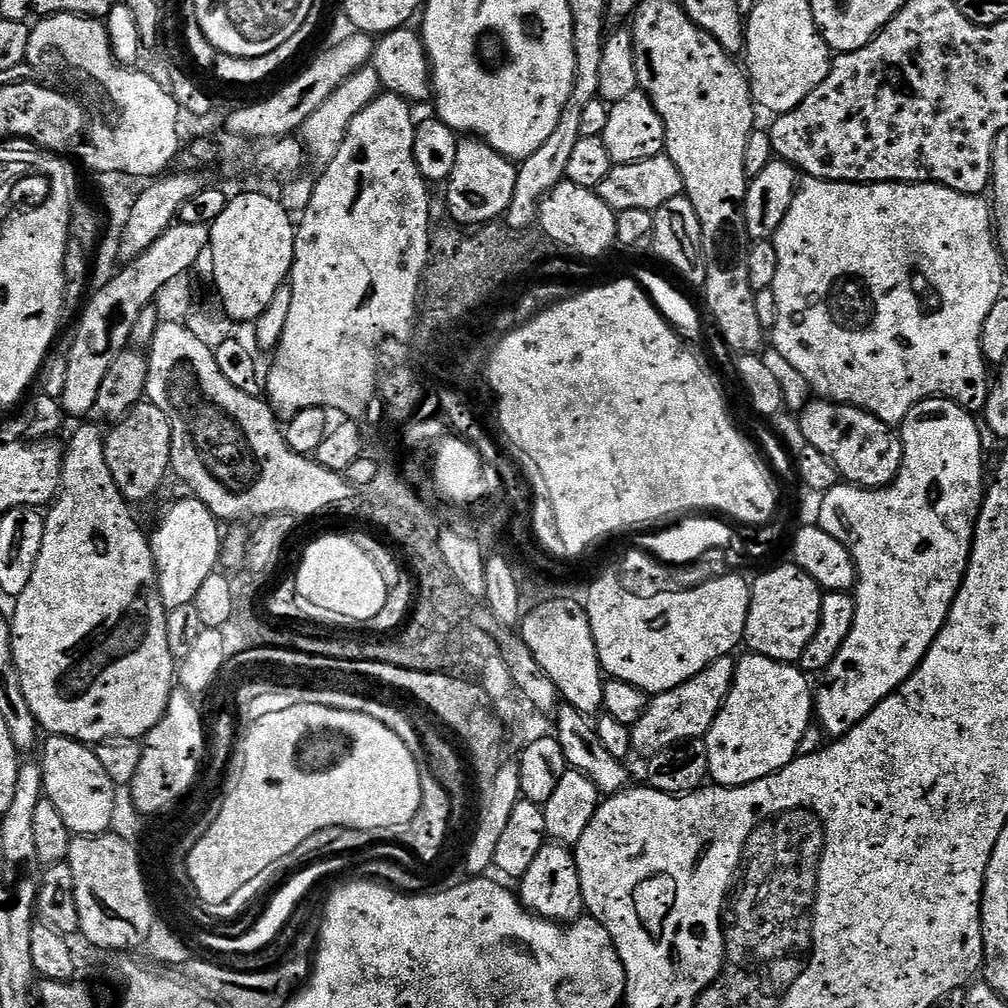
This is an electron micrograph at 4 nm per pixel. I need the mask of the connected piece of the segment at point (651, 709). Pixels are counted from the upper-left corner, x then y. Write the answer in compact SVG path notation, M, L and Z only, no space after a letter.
M723 656L706 666L694 678L682 682L682 686L655 693L648 701L646 714L642 714L642 718L631 725L633 753L637 757L640 755L651 758L676 744L707 737L714 718L722 710L730 694L735 673L736 660L732 656Z

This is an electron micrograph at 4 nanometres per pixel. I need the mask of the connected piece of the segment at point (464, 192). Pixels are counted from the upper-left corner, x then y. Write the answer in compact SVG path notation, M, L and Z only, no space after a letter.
M464 138L458 143L458 158L454 170L448 175L448 212L460 226L479 226L499 221L514 198L517 165L494 150L485 140Z

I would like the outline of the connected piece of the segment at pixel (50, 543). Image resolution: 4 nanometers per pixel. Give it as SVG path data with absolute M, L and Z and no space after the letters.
M84 424L73 434L68 448L66 444L63 449L62 487L44 516L42 550L38 550L38 562L34 562L34 574L30 578L30 586L26 586L26 590L22 590L22 594L15 597L16 609L10 612L14 666L20 672L22 694L26 694L26 702L34 714L36 723L45 733L68 736L72 740L79 740L80 743L89 746L105 744L108 740L140 740L147 736L150 730L154 730L154 726L158 726L158 722L164 716L168 708L168 700L174 691L174 681L178 676L177 665L170 654L170 646L166 643L168 613L160 597L152 545L146 532L144 536L143 530L140 529L139 522L132 517L131 510L133 509L118 490L110 474L110 466L106 466L105 439L105 433L103 431L100 433L98 425Z

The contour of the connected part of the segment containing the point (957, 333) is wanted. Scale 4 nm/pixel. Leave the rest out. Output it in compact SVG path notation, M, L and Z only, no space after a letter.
M805 179L796 189L796 196L786 210L786 218L782 218L782 226L778 226L776 235L771 239L774 250L778 252L778 274L771 286L777 303L777 324L770 332L771 347L776 348L806 378L817 397L833 400L836 404L852 404L893 426L903 424L906 414L910 414L914 406L933 398L955 400L973 414L983 413L990 387L990 368L980 339L986 318L990 318L990 310L994 310L996 303L1005 295L1005 261L994 235L993 209L984 199L983 195L962 194L931 182L845 184L843 180Z

